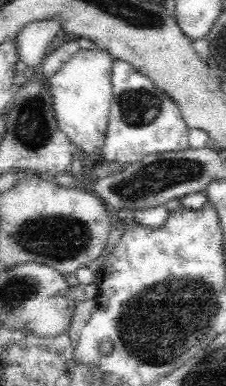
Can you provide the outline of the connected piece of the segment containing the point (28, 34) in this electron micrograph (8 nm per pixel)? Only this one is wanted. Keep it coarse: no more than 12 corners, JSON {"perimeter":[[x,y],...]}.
{"perimeter":[[58,21],[30,23],[16,37],[16,57],[40,69],[62,31]]}

